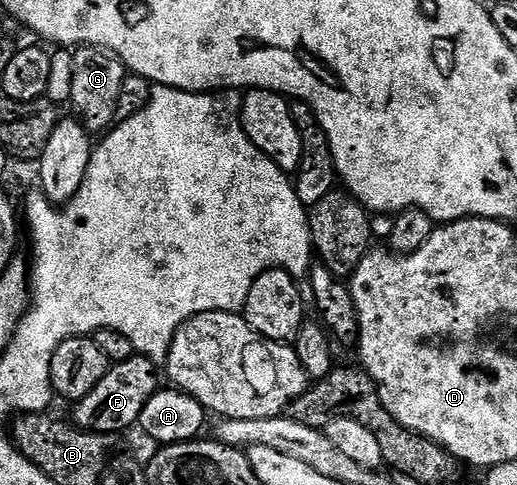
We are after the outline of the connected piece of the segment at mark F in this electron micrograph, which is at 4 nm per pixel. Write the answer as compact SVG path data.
M136 354L129 357L129 361L121 361L107 370L105 377L89 397L78 400L74 404L75 419L74 426L80 431L90 431L97 435L110 435L120 433L126 427L134 428L141 417L141 409L149 397L157 390L155 383L155 371L157 365L146 355Z

